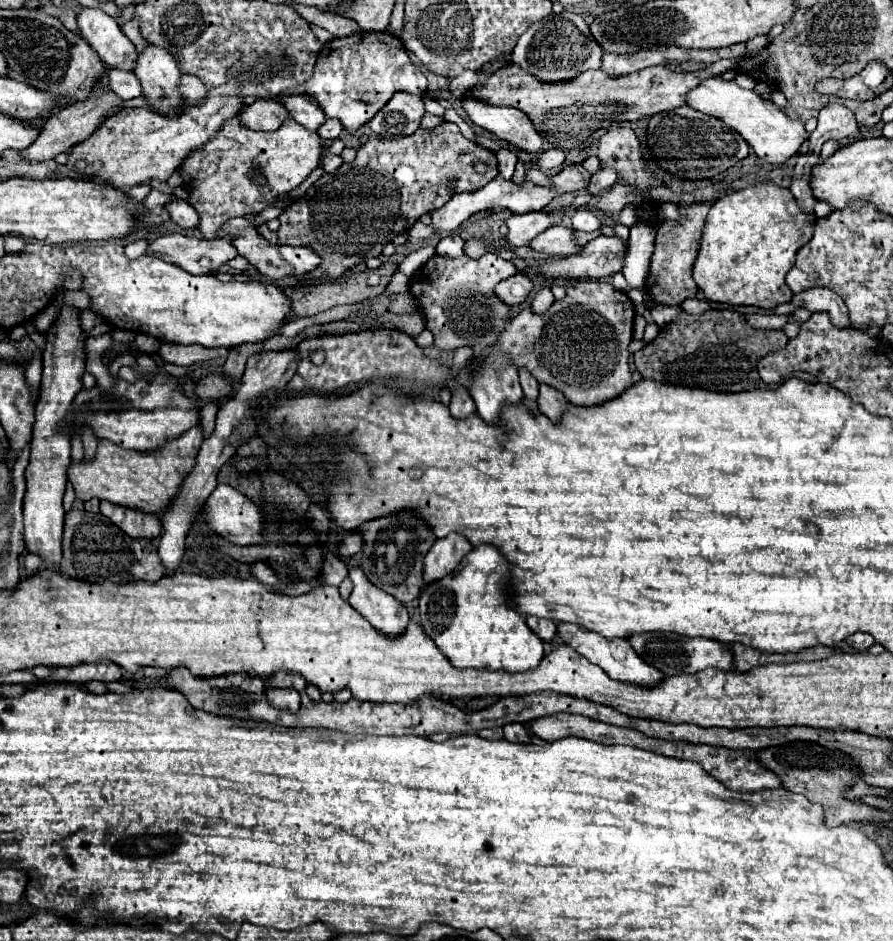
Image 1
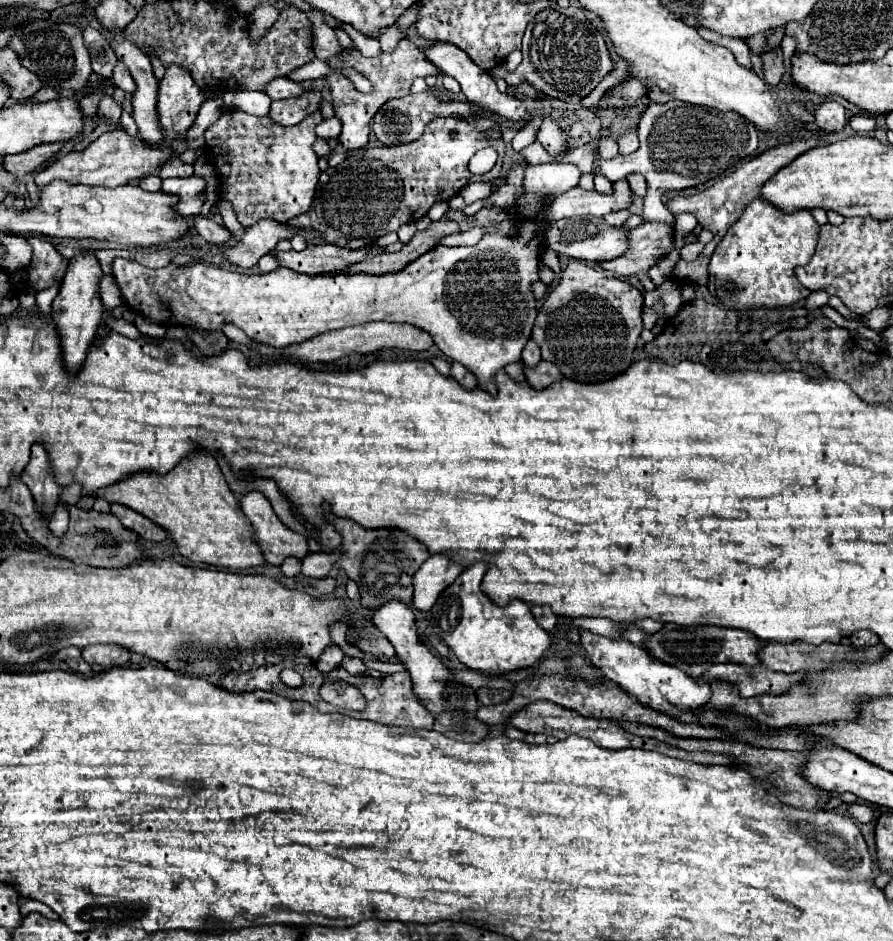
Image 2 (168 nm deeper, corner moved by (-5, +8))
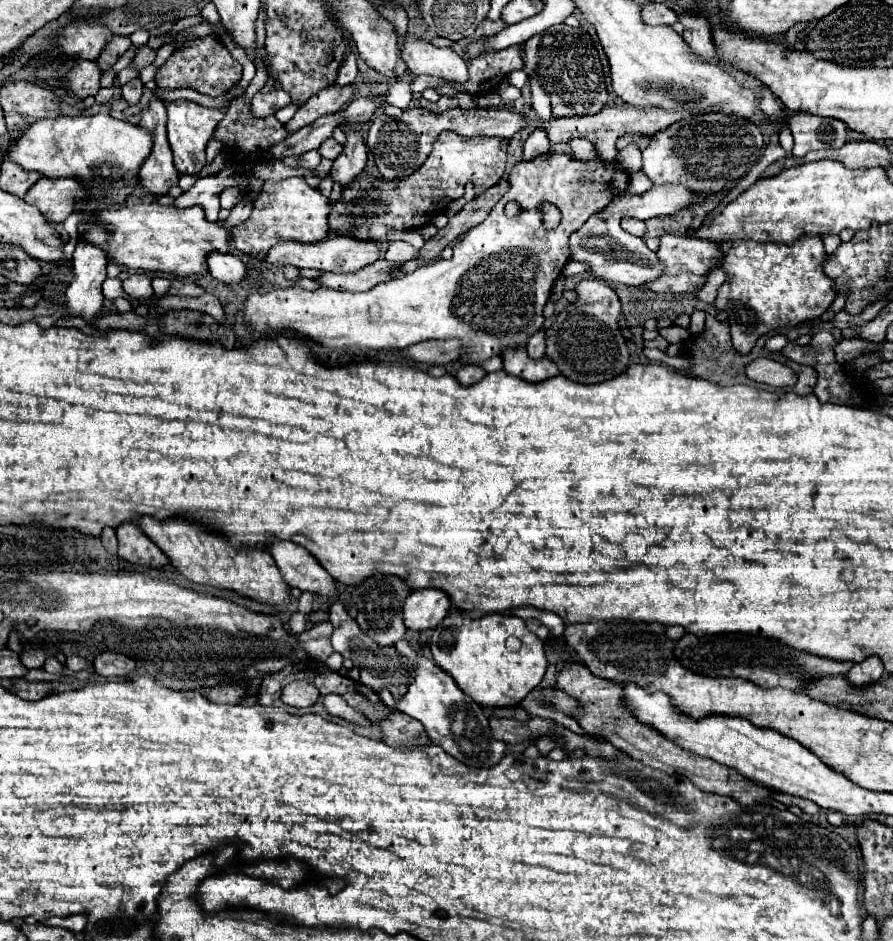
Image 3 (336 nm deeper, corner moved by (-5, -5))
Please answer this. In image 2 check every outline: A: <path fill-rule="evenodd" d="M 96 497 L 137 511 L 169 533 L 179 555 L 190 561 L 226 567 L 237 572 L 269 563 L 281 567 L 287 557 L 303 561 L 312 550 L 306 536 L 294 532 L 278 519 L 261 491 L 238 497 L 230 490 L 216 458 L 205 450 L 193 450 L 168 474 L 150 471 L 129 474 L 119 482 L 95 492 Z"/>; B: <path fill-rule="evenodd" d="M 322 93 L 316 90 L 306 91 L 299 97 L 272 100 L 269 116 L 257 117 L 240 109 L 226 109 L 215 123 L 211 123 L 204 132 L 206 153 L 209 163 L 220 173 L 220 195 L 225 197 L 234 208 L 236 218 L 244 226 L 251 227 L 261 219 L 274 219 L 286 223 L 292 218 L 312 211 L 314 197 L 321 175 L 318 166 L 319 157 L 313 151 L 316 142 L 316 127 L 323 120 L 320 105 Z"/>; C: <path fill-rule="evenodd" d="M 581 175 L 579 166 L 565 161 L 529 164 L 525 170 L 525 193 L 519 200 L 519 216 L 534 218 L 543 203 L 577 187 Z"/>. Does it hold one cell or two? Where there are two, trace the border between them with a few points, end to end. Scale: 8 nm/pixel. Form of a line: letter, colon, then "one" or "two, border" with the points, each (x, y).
A: two, border (239, 497), (238, 503), (241, 511), (251, 523), (255, 540), (267, 562)
B: two, border (319, 110), (315, 110), (298, 124), (293, 125), (279, 124), (269, 115)
C: one

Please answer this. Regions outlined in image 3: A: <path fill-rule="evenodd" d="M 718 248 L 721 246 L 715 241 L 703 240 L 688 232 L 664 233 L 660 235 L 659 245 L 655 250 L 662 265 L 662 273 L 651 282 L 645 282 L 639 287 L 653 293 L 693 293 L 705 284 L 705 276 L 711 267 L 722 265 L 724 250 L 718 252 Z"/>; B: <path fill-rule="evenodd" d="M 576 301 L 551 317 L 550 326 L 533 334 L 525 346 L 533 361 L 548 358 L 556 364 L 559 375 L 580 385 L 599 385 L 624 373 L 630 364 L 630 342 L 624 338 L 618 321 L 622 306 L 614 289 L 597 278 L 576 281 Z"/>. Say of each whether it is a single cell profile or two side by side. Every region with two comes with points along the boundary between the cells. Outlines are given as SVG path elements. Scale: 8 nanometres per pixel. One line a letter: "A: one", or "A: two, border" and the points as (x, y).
A: one
B: two, border (544, 328), (544, 342), (545, 356)

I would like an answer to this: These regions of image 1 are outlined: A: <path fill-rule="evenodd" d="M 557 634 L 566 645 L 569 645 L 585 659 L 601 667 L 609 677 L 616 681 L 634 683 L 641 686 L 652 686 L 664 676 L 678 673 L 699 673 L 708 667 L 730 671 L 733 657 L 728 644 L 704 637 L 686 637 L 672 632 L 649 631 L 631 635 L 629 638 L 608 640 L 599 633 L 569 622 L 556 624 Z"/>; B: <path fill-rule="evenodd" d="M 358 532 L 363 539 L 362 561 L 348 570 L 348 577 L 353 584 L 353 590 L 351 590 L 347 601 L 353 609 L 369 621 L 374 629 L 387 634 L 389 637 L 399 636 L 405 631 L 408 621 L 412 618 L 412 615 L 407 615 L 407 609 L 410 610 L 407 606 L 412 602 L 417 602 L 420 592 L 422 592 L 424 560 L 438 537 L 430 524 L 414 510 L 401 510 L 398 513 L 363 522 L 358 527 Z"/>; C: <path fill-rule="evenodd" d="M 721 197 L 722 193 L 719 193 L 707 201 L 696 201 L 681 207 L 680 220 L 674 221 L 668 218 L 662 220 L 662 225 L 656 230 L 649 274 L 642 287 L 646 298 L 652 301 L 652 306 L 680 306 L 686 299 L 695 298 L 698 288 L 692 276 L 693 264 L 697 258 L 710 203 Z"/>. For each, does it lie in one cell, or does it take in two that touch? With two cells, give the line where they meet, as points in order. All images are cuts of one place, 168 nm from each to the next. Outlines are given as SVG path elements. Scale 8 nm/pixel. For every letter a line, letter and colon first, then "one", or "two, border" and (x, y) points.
A: two, border (628, 638), (630, 646), (647, 663), (657, 668), (664, 675)
B: two, border (360, 564), (364, 575), (373, 584), (376, 584), (407, 605)
C: one

